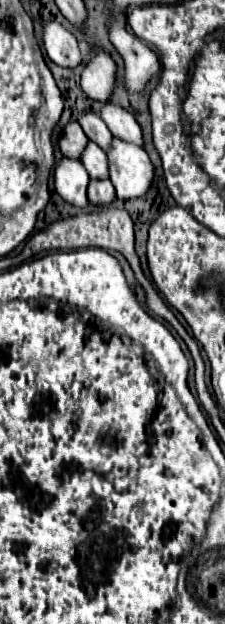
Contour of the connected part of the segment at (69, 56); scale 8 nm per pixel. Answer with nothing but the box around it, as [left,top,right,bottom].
[44,22,82,68]

